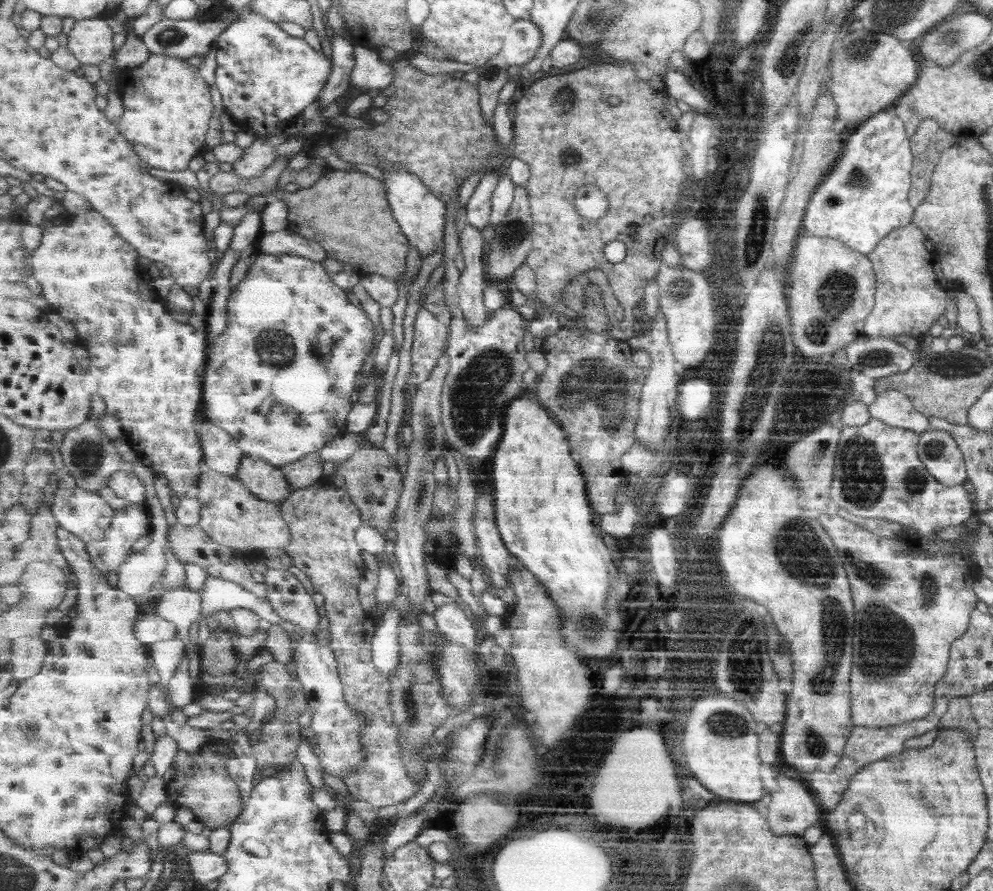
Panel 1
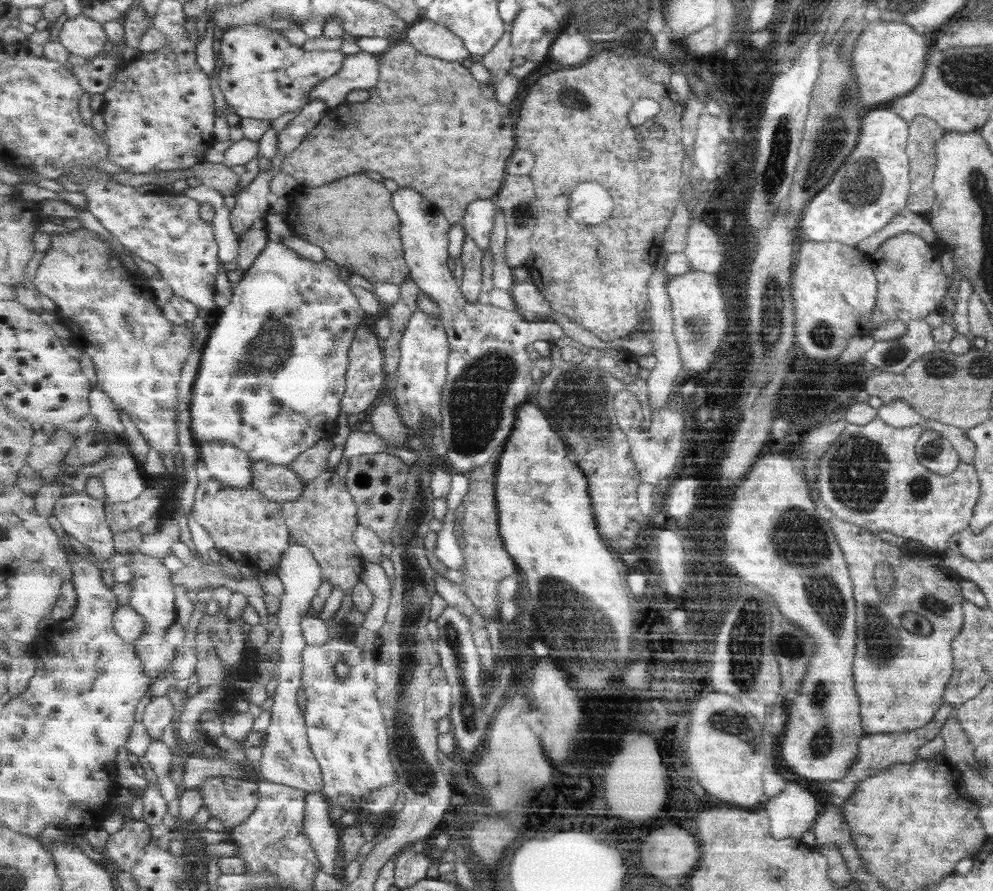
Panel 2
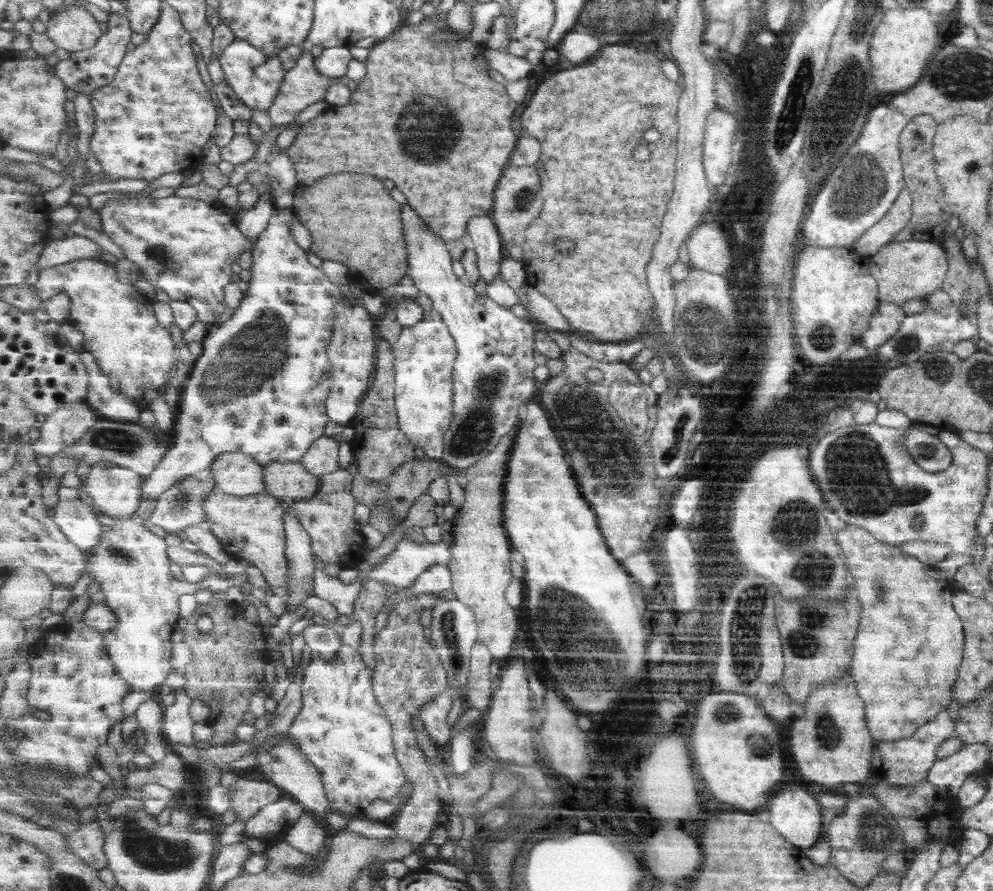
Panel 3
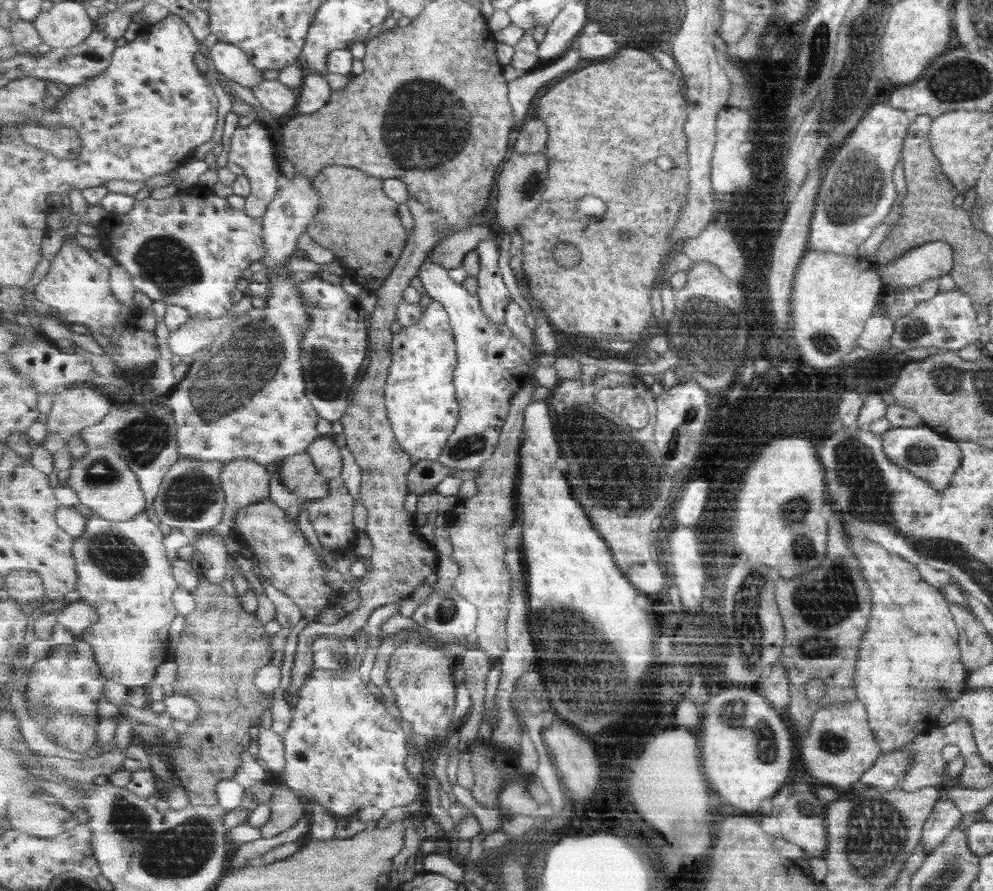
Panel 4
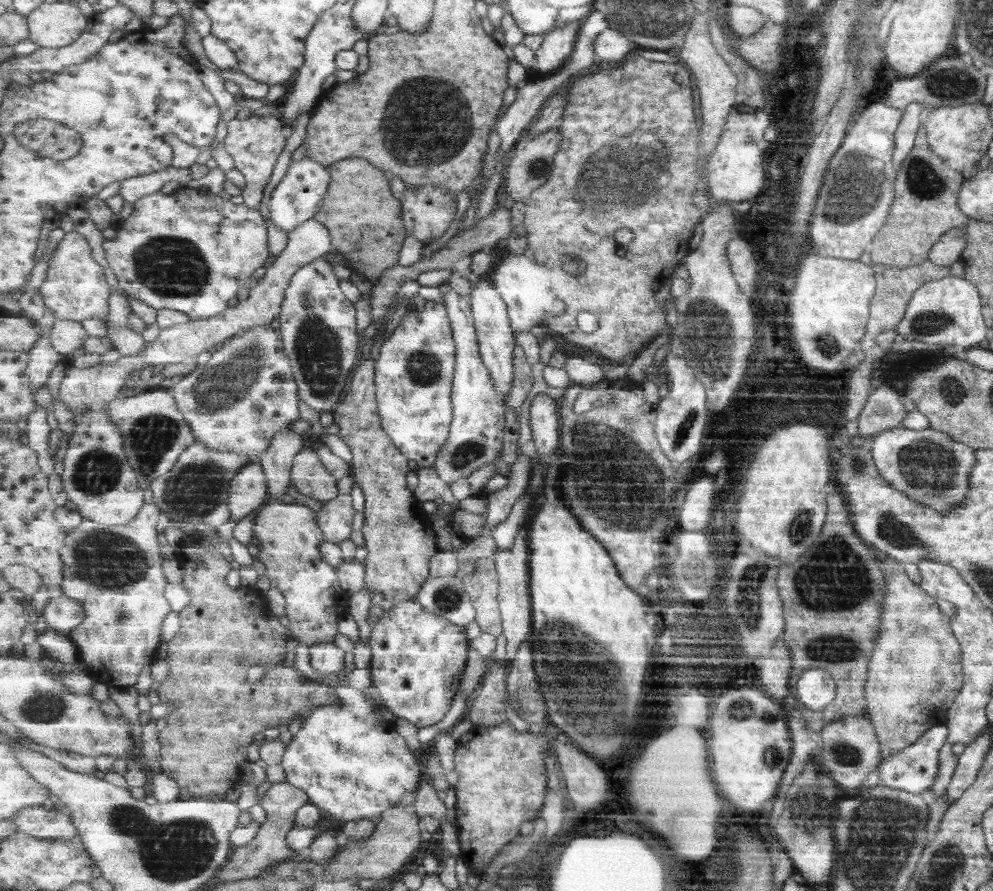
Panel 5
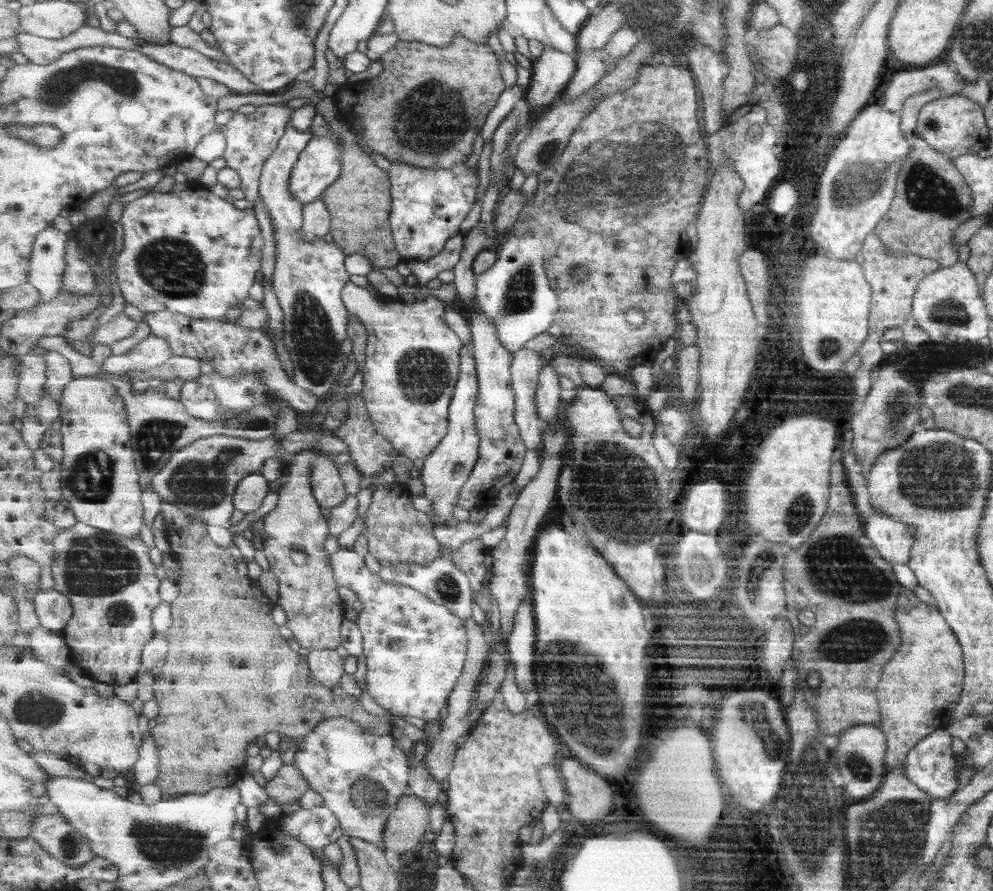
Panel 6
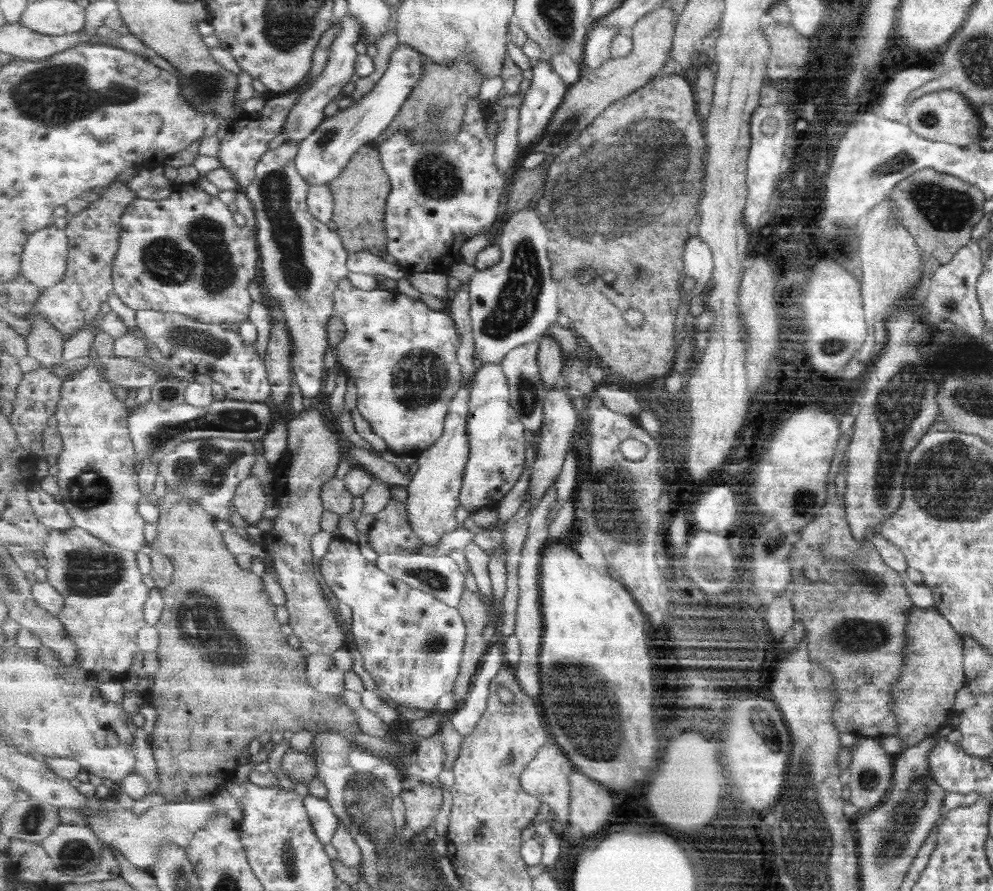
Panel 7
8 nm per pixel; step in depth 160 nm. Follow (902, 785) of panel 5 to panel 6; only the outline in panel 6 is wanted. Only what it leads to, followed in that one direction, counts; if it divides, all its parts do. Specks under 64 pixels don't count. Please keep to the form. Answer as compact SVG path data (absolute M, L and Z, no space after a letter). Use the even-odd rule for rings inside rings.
M945 729L933 730L907 751L903 761L902 773L907 780L928 794L931 799L947 798L956 788L959 765L955 753L950 749L950 737Z

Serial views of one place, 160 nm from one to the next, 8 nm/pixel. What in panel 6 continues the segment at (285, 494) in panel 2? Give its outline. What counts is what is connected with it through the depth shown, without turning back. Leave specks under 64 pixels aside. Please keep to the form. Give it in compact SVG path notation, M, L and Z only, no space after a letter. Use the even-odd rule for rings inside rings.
M323 454L313 460L312 487L323 508L339 506L349 496L335 460Z

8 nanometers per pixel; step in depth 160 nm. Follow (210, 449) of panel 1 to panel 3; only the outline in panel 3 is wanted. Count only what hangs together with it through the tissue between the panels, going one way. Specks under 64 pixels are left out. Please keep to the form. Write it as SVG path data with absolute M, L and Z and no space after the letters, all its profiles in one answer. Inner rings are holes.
M226 452L215 458L211 472L216 488L233 496L266 492L264 467L244 452Z

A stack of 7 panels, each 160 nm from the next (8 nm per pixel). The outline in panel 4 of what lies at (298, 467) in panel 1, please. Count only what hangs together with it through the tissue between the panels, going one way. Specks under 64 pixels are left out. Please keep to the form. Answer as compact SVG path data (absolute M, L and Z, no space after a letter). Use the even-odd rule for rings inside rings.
M332 436L315 439L308 448L308 453L325 478L330 480L342 476L344 467L342 450L335 444Z

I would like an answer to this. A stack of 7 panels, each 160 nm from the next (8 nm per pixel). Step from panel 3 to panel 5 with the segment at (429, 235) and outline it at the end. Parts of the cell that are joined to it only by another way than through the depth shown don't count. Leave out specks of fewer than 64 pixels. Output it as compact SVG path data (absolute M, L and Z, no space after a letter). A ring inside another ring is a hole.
M450 289L442 294L442 299L451 319L457 349L452 387L454 420L449 439L433 467L441 480L452 485L455 481L464 482L478 468L494 460L496 456L500 456L503 440L505 440L505 418L507 418L505 412L509 407L506 407L504 396L498 391L490 368L482 359L478 330L469 298Z

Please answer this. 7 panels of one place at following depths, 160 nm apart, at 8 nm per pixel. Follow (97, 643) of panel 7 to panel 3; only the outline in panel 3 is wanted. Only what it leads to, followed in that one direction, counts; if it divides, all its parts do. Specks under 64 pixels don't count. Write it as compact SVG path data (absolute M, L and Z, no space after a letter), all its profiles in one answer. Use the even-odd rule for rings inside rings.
M115 519L112 527L104 526L98 548L87 554L88 572L93 581L100 583L100 590L109 605L119 617L119 625L113 633L105 636L109 660L115 672L123 677L133 691L157 695L158 689L171 675L173 668L173 635L180 619L180 598L184 594L195 594L201 588L212 592L226 593L235 586L235 580L223 580L215 573L199 583L175 580L169 570L170 556L167 542L153 534L143 523L131 519Z

